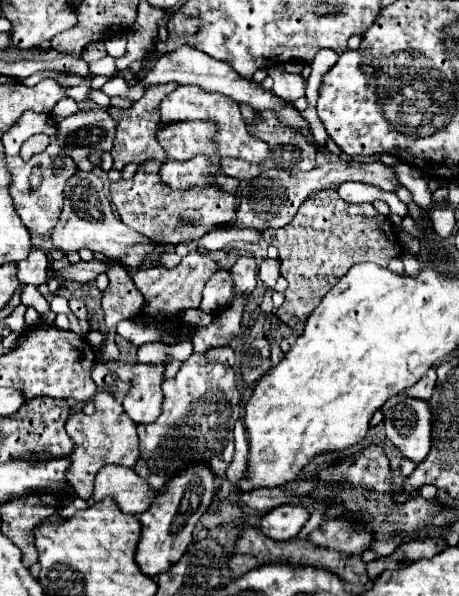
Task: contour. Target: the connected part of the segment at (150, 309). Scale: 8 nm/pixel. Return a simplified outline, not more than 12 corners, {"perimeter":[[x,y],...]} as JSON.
{"perimeter":[[193,251],[175,269],[131,273],[139,319],[193,333],[179,315],[199,309],[217,261]]}

